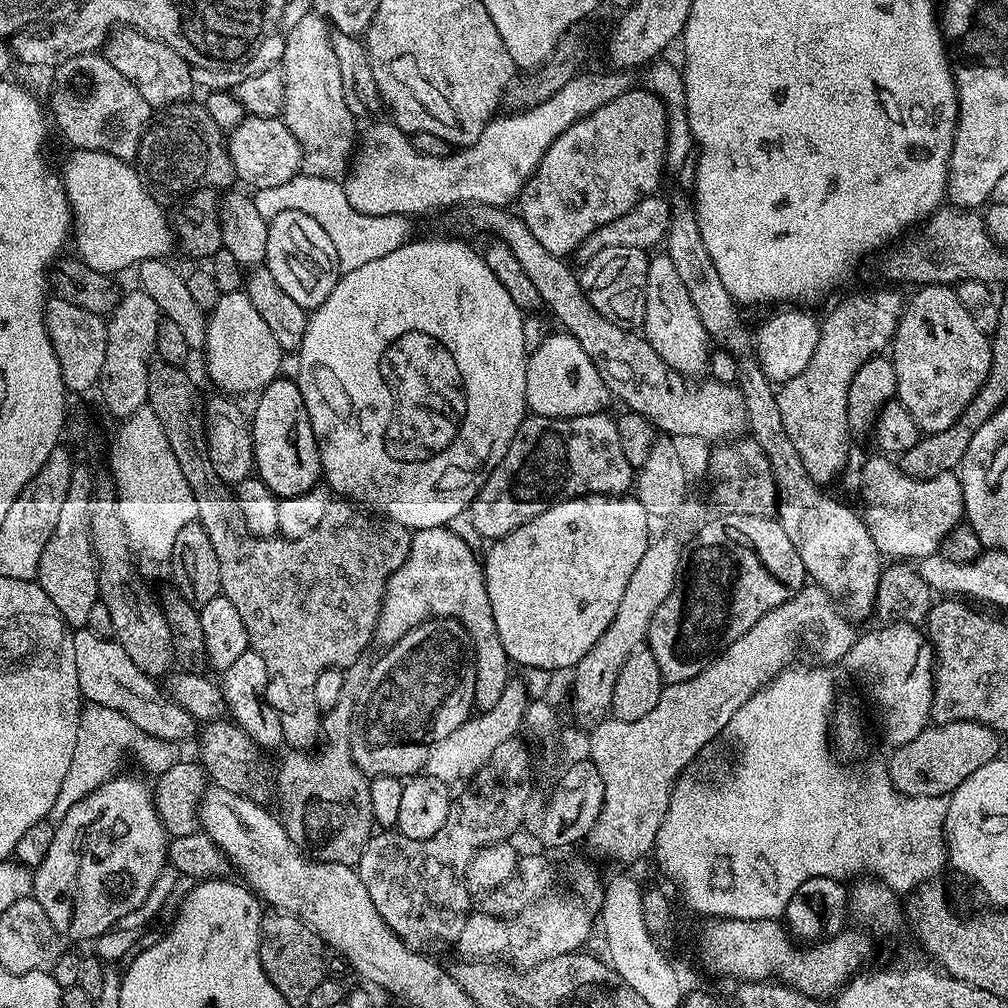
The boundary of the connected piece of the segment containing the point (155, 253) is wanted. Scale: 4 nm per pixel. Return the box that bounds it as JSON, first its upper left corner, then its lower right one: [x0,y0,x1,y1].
[62,148,174,276]

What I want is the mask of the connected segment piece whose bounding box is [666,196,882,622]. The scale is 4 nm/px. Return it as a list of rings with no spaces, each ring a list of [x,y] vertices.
[[[684,196],[671,197],[672,221],[668,227],[666,237],[666,254],[670,262],[674,262],[678,269],[678,278],[682,278],[686,291],[690,293],[690,299],[694,301],[694,310],[698,310],[698,318],[702,318],[702,326],[713,341],[716,340],[723,351],[729,352],[738,362],[738,387],[744,395],[744,409],[748,414],[746,421],[747,427],[752,428],[751,435],[758,441],[764,451],[764,457],[772,463],[772,477],[776,479],[776,491],[778,493],[778,519],[782,530],[786,530],[790,543],[794,545],[794,550],[798,550],[798,558],[802,558],[802,566],[807,579],[816,584],[822,590],[826,590],[833,600],[837,601],[845,616],[853,622],[861,622],[868,615],[875,613],[876,595],[879,590],[880,575],[882,571],[882,555],[878,546],[874,544],[874,539],[870,536],[867,526],[864,524],[861,513],[852,508],[847,508],[844,504],[839,504],[832,496],[827,496],[825,489],[821,485],[808,479],[802,458],[798,458],[798,450],[794,450],[794,442],[786,434],[782,426],[782,414],[778,410],[776,401],[777,389],[772,381],[762,374],[760,364],[754,355],[754,332],[750,327],[740,321],[740,314],[737,301],[732,299],[732,295],[722,286],[722,277],[714,267],[714,258],[710,258],[710,250],[706,250],[706,242],[702,242],[702,234],[698,226],[696,209],[693,201]]]

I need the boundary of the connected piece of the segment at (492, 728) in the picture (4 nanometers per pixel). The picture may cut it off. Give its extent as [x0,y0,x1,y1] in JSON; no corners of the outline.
[424,682,530,786]

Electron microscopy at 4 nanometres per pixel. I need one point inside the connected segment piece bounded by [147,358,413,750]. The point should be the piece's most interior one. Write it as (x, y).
(312, 604)

